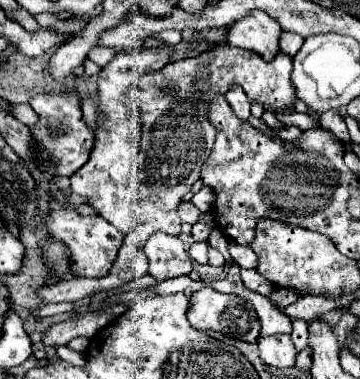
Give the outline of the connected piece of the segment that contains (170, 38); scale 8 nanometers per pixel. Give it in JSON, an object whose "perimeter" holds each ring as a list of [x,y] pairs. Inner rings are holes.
{"perimeter":[[[164,30],[152,35],[152,37],[171,45],[176,45],[182,40],[182,35],[177,30]]]}

